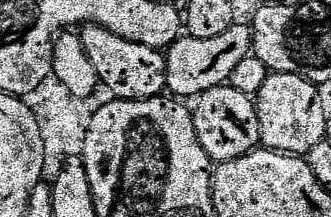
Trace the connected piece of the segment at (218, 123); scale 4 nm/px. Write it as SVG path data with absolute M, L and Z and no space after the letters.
M231 86L211 88L195 97L192 121L198 142L202 142L206 154L213 161L233 160L253 151L260 144L260 124L257 122L253 97L242 94Z

